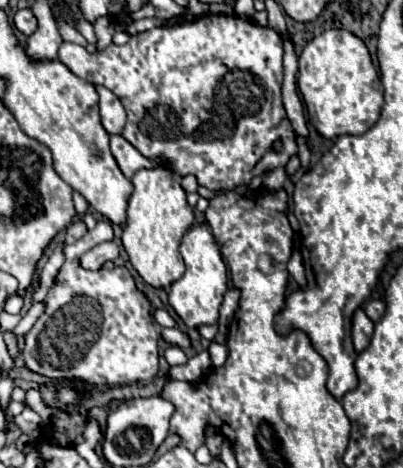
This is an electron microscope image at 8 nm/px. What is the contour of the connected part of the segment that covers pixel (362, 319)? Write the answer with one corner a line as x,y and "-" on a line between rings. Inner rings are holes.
358,308
352,316
352,342
354,342
356,354
360,354
370,344
372,332
374,332
372,320
364,314
362,308

